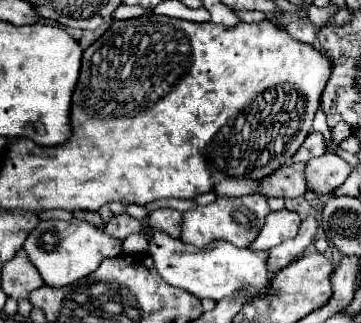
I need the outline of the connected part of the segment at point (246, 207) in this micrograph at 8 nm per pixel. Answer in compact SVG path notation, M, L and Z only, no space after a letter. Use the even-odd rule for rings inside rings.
M255 193L255 195L245 195L245 197L219 197L215 203L197 207L193 211L183 213L183 233L181 241L193 245L193 247L205 247L207 243L215 239L225 239L231 241L237 247L249 247L261 227L265 225L265 217L271 213L267 205L267 197Z

